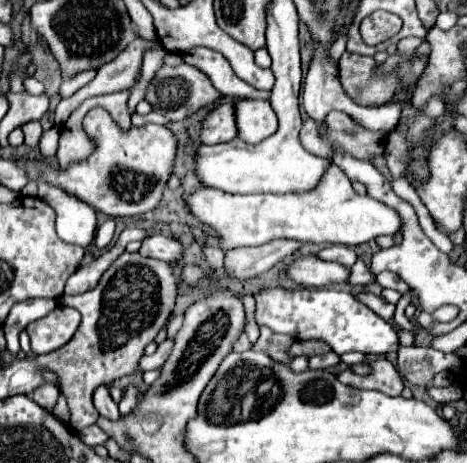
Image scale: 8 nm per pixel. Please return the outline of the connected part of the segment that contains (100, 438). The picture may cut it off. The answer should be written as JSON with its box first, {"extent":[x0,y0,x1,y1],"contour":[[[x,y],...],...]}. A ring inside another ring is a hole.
{"extent":[80,424,109,447],"contour":[[[94,424],[90,426],[90,435],[83,435],[83,437],[80,438],[88,446],[95,447],[105,443],[109,439],[109,436],[96,424]]]}

